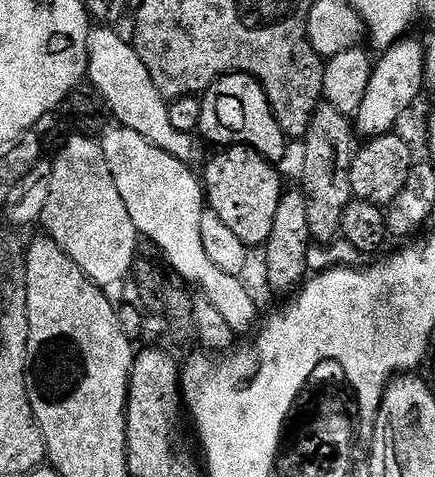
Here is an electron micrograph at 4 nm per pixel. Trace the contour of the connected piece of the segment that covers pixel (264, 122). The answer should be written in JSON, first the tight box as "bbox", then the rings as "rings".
{"bbox":[198,73,285,163],"rings":[[[225,73],[204,90],[200,103],[198,133],[206,140],[213,141],[216,147],[245,145],[273,163],[280,163],[284,157],[285,135],[274,119],[264,88],[248,73]]]}

